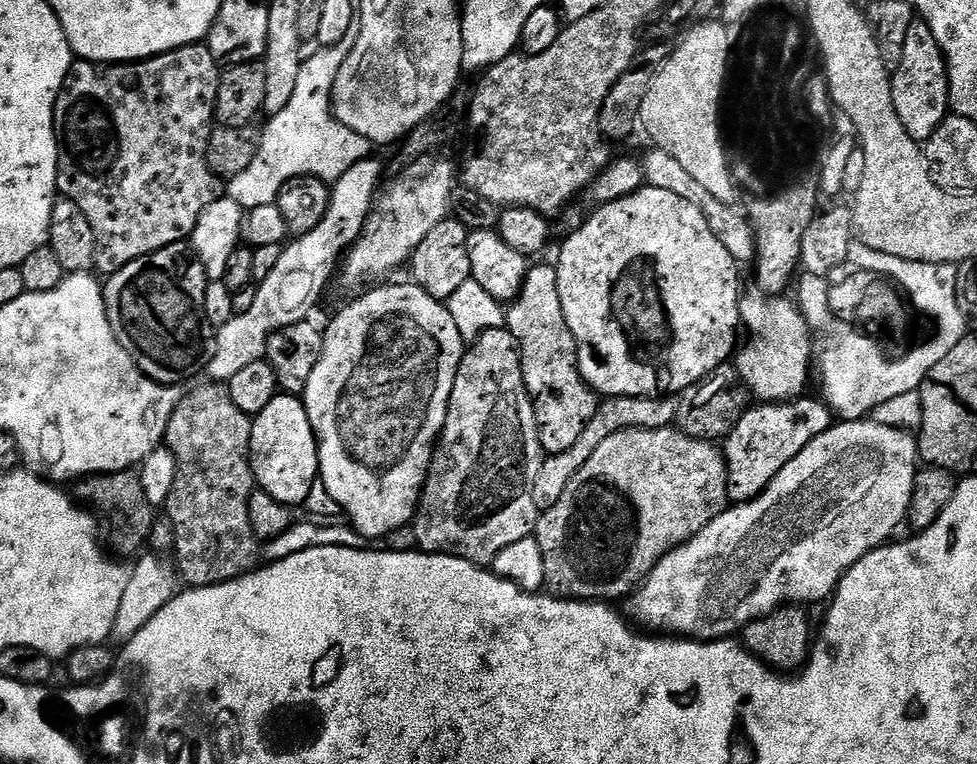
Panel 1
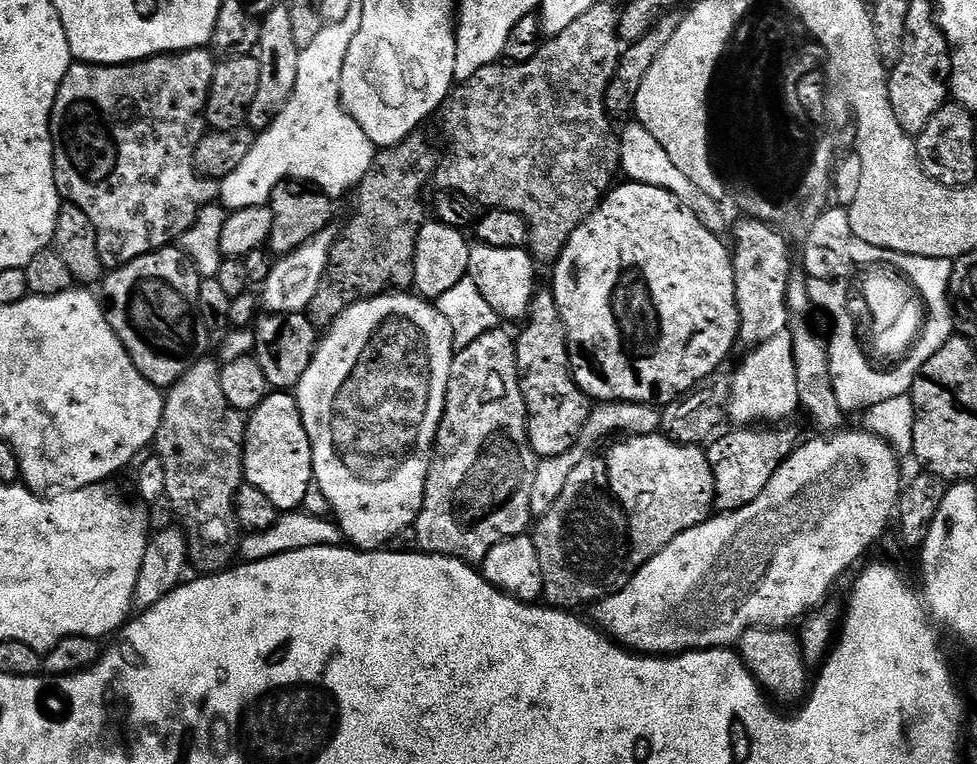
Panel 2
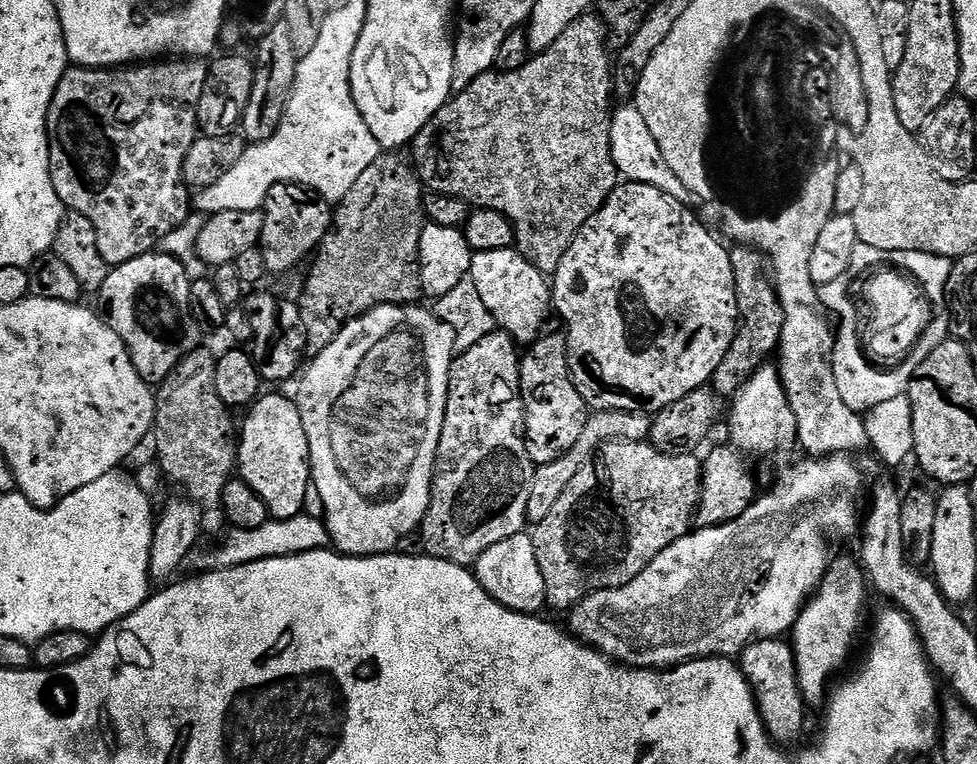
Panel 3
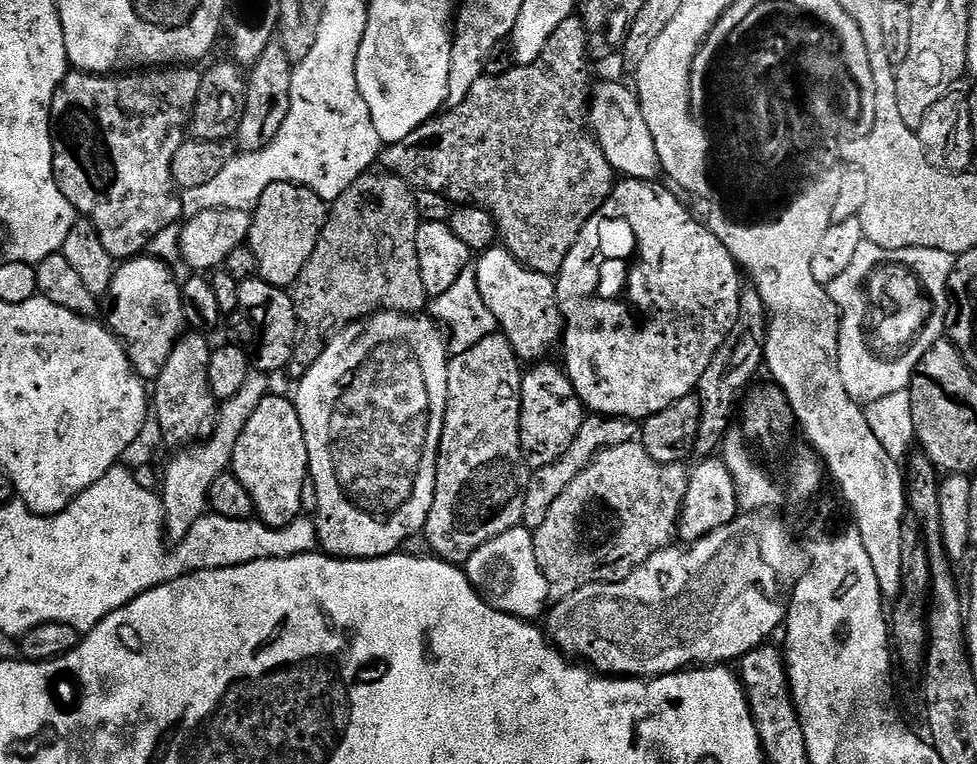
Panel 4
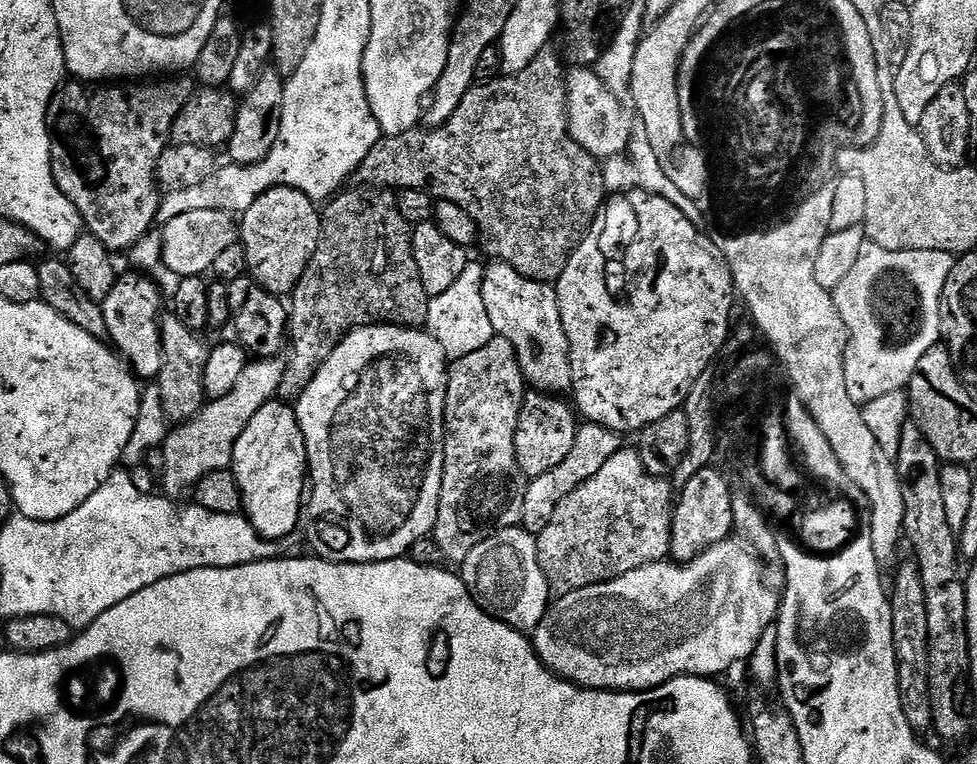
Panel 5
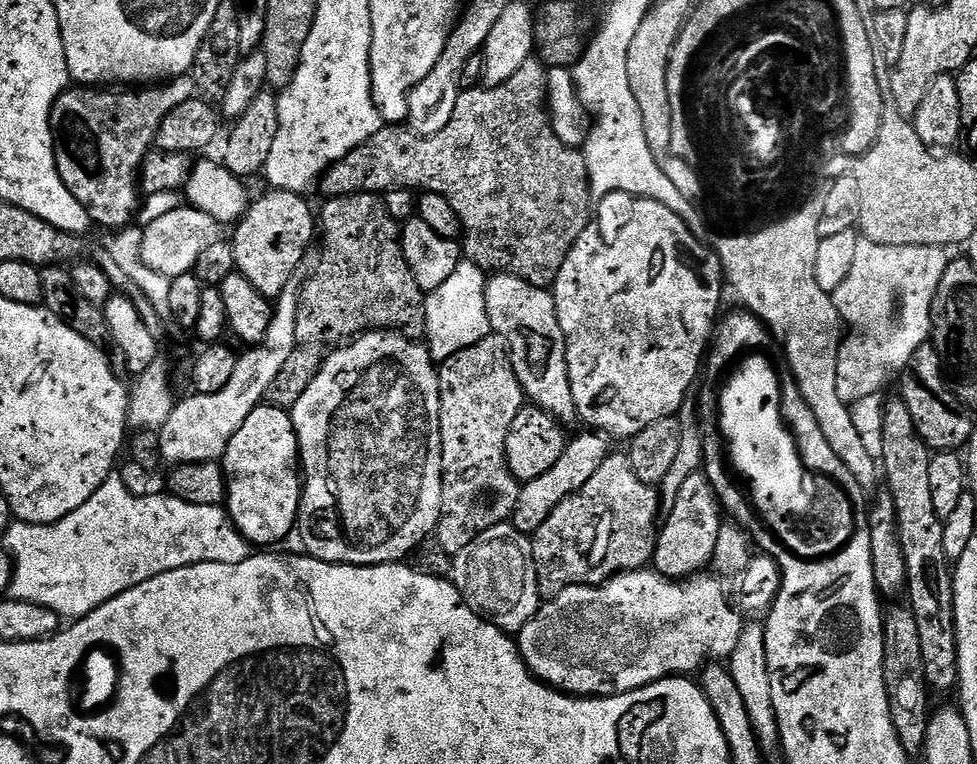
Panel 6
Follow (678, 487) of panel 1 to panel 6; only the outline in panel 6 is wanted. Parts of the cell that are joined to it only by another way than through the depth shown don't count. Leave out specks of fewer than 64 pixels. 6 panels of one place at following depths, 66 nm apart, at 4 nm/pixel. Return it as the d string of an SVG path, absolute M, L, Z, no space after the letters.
M608 455L608 457L602 462L602 466L598 466L597 472L594 473L594 478L590 478L586 482L586 486L582 486L582 490L578 490L573 494L573 496L563 500L563 502L560 503L560 505L558 505L554 510L554 514L550 514L550 518L546 518L546 522L542 522L542 526L531 537L541 597L554 597L558 595L559 592L566 590L570 586L582 586L583 584L604 584L606 581L612 579L613 576L619 576L621 572L635 572L643 569L645 565L651 561L652 555L656 553L656 537L658 535L658 520L656 524L656 516L659 517L660 515L660 497L657 489L651 484L644 484L638 478L638 474L634 474L632 463L629 462L627 455Z

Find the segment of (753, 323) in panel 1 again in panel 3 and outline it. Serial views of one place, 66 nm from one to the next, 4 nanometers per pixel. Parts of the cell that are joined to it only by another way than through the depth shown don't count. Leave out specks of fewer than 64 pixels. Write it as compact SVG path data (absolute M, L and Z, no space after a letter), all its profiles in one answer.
M765 366L758 369L757 372L746 381L739 392L736 393L731 401L732 413L727 413L726 424L728 420L728 436L731 447L745 457L752 456L780 456L783 452L788 452L793 447L797 447L796 439L796 419L794 418L794 410L790 410L790 398L784 389L784 383L780 377L779 367Z

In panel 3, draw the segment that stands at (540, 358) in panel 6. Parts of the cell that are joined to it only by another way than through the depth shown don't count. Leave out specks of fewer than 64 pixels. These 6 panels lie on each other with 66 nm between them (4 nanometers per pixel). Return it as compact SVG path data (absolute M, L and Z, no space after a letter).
M511 247L506 250L486 250L475 253L472 257L470 278L474 282L474 286L478 286L478 298L482 298L482 303L496 320L496 328L501 332L507 332L517 345L531 346L535 340L539 340L541 336L545 335L544 323L547 322L548 315L553 315L554 312L553 285L550 283L549 277L545 273L539 272L519 250Z

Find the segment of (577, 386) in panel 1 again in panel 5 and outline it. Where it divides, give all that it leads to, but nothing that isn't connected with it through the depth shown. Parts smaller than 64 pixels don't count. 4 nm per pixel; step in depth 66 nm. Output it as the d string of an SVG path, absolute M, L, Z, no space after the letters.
M525 391L522 410L518 414L518 430L514 434L514 454L520 467L519 475L531 478L546 474L554 470L554 466L559 466L566 454L570 454L576 437L578 416L573 405L565 400L551 392Z

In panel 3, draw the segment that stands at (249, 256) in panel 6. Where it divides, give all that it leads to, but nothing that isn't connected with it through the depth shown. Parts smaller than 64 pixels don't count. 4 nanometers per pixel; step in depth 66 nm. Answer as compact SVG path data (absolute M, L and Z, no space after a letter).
M275 184L270 190L268 201L264 203L264 226L260 235L259 248L264 251L266 266L269 273L292 272L304 259L311 257L324 241L324 235L332 231L333 205L317 196L310 188L303 188L300 184Z

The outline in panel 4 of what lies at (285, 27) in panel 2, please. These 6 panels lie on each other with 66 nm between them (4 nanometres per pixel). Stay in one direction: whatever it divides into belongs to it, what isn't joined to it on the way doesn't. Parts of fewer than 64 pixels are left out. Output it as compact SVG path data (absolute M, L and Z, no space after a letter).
M278 42L268 45L258 59L256 65L250 69L247 77L248 93L246 106L242 114L242 122L238 126L234 137L240 152L257 152L274 138L278 138L278 130L282 130L282 122L286 122L286 114L290 114L290 82L292 81L293 64L286 58L286 50Z

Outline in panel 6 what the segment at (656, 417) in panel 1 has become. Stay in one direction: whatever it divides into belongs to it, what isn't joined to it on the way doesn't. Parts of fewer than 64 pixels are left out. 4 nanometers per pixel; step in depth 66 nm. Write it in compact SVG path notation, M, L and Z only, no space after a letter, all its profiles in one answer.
M584 430L581 436L573 435L562 450L562 458L558 458L558 462L554 462L554 466L550 466L546 474L534 478L521 487L518 506L514 506L514 514L510 521L512 525L525 534L536 533L542 526L542 522L546 522L546 518L554 514L554 510L563 500L582 490L582 486L586 486L586 482L594 478L598 466L602 466L604 459L610 455L608 444L610 444L609 437L595 430Z

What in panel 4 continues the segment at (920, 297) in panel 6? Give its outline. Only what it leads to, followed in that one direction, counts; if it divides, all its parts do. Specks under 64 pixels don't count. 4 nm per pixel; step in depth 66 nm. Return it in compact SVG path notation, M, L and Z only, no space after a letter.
M864 239L862 246L858 246L858 250L850 262L850 267L871 268L876 263L889 260L889 258L901 260L901 263L911 264L912 267L915 267L917 272L924 276L924 282L928 284L928 288L931 288L932 294L937 296L942 303L938 305L935 320L929 324L928 332L925 332L917 349L913 349L908 357L900 361L900 364L876 364L876 360L872 360L872 356L868 356L868 352L864 352L864 344L860 344L860 332L856 332L856 304L852 304L852 300L856 300L856 296L844 296L844 280L848 280L848 276L841 274L839 278L834 278L834 282L830 282L826 286L829 298L835 302L837 310L840 312L838 370L842 378L842 386L846 386L846 394L850 394L850 398L861 406L878 402L878 398L887 398L889 394L905 391L912 383L912 377L916 374L916 367L920 360L930 350L930 346L934 346L945 335L948 323L948 306L944 301L948 299L948 279L956 265L956 257L951 256L946 250L930 250L929 248L886 250L882 246L874 246L874 242Z

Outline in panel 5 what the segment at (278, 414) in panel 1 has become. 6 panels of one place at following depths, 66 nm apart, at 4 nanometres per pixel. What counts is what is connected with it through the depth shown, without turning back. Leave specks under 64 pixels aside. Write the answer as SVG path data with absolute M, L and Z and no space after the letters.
M269 402L266 406L262 406L262 410L258 410L258 414L254 414L254 418L250 418L246 430L242 430L242 438L238 438L238 442L234 446L234 454L232 455L232 473L236 475L236 481L240 487L240 499L242 501L243 515L254 526L254 530L258 530L258 534L267 540L283 541L283 536L288 536L292 531L299 529L302 524L302 501L306 496L306 477L308 476L308 451L306 450L306 442L304 435L300 429L300 423L296 421L296 409L288 402Z

